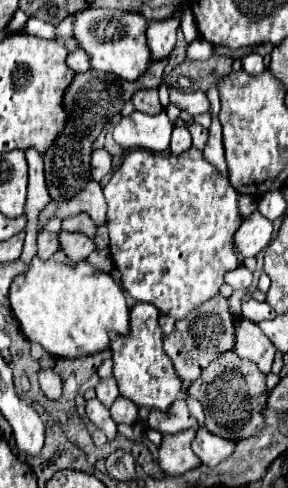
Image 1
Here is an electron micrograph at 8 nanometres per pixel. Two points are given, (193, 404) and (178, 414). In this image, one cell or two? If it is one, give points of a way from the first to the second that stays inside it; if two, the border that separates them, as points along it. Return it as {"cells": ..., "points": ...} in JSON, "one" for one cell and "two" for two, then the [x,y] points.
{"cells":"two","points":[[184,396],[186,404],[188,405],[188,410],[190,411],[190,414],[193,417],[195,417],[195,419],[197,419],[199,427]]}

